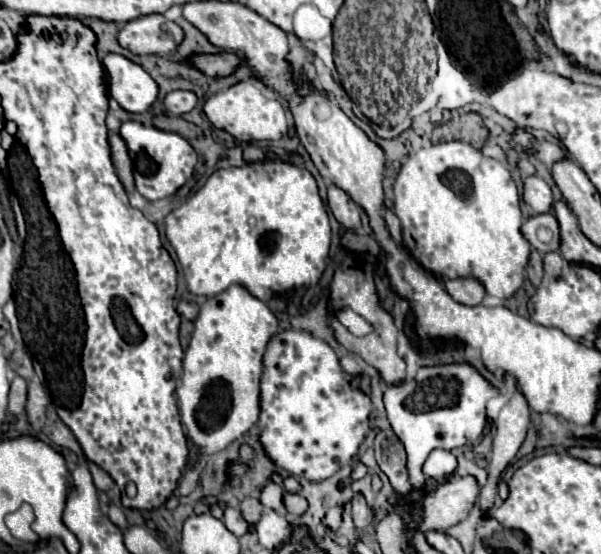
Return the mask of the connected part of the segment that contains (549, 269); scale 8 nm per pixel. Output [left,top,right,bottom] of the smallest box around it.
[544,252,562,278]

